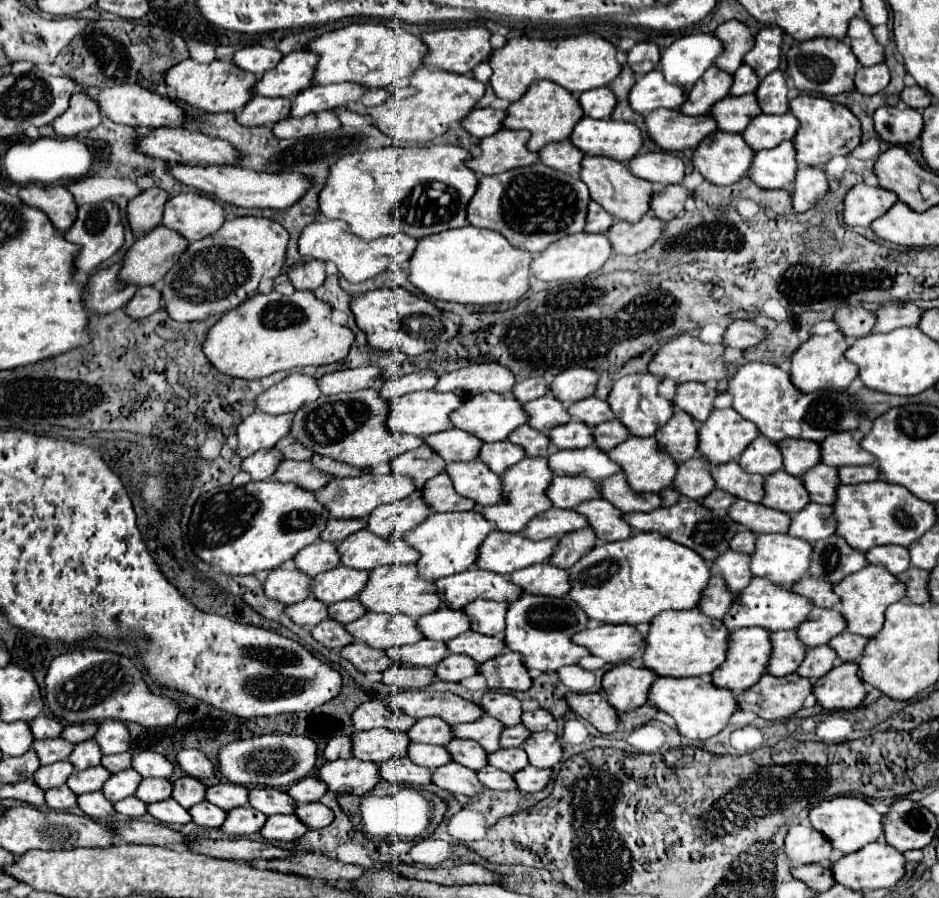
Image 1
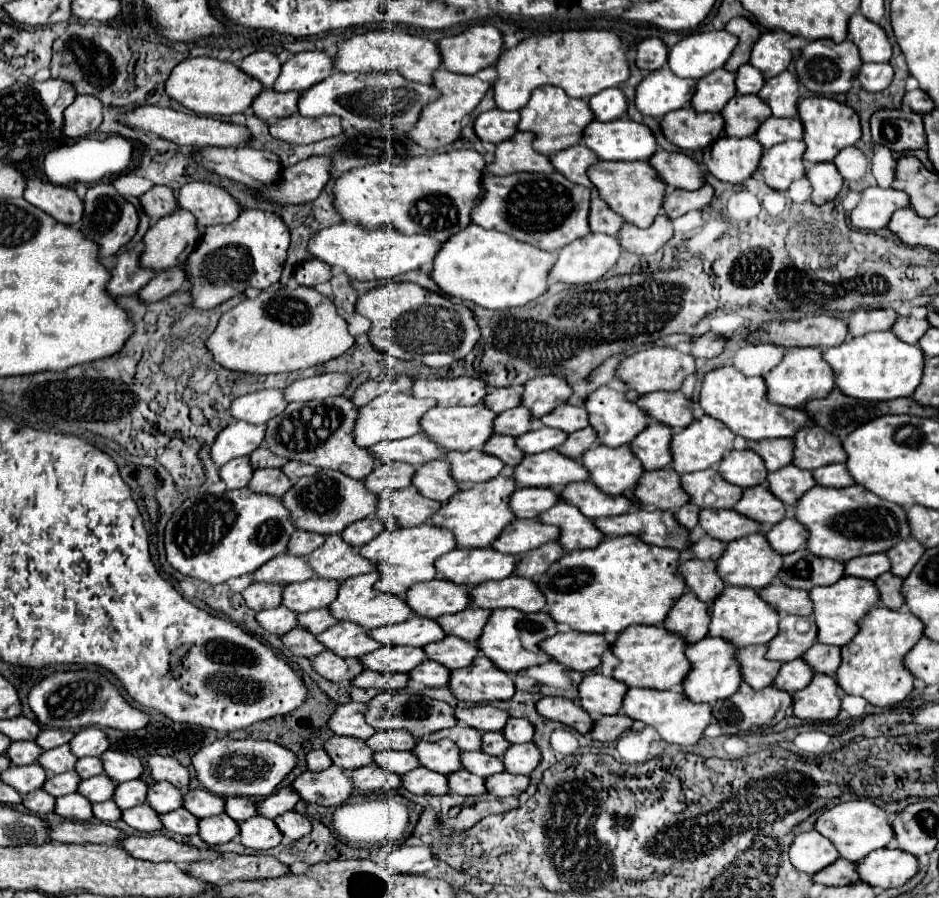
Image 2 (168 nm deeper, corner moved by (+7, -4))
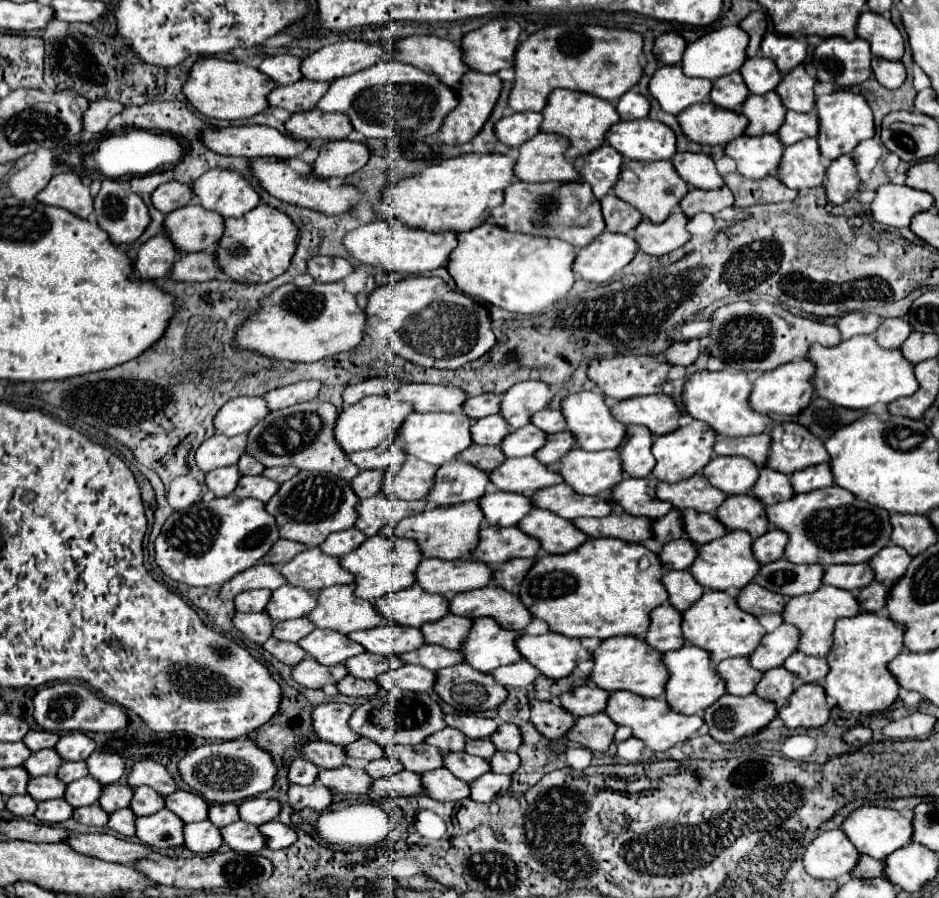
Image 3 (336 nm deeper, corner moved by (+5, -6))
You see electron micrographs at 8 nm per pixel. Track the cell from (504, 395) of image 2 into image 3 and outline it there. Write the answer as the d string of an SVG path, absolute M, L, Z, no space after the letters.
M480 394L480 396L468 398L464 402L464 408L462 410L472 420L478 420L478 418L496 414L498 412L498 406L500 406L500 396L496 396L496 394Z

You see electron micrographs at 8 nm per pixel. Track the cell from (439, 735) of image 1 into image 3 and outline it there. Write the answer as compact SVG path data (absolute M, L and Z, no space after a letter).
M360 738L354 744L346 746L346 756L354 758L354 760L376 760L384 756L384 748L374 744L368 738Z

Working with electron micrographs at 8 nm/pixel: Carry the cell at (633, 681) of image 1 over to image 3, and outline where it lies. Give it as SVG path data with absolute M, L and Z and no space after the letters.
M584 684L584 686L578 686L570 692L560 694L558 700L566 712L570 712L574 718L580 718L580 716L602 712L606 708L608 696L610 696L610 692Z

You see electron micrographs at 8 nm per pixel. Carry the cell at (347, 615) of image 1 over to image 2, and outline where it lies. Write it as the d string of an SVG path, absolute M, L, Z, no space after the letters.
M328 608L298 614L298 626L306 628L312 634L320 634L320 632L328 630L328 626L334 626L334 624L336 624L336 618L332 618L332 614L328 614Z

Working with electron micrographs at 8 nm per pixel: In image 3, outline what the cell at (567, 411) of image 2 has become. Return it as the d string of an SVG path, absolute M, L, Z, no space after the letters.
M542 410L542 412L536 412L534 416L530 416L530 422L540 428L542 432L546 434L554 434L554 432L564 432L566 430L566 420L560 412L556 410Z

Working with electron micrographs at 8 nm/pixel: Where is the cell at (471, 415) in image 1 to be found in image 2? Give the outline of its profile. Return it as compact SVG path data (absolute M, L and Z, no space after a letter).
M484 404L476 406L454 406L454 408L434 408L422 416L420 426L422 432L428 434L434 442L444 446L446 450L482 450L484 442L494 436L494 420L496 414L488 410Z

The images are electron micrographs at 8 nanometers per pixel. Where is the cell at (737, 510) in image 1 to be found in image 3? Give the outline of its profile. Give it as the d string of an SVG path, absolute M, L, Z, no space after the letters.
M678 510L678 512L684 532L694 544L706 544L726 534L726 528L718 520L714 520L712 514L694 512L694 510Z

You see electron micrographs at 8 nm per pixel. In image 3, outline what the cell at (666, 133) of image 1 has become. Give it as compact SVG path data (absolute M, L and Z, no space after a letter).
M694 104L678 114L682 132L700 144L726 146L730 140L744 136L748 128L746 116L730 110L716 108L714 104Z

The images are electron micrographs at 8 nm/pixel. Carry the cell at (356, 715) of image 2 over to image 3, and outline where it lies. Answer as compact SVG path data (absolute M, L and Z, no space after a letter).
M342 702L320 704L320 706L312 708L314 732L324 742L348 746L354 740L358 740L358 734L354 734L348 726L350 716L352 716L352 706L348 706L348 704L342 704Z

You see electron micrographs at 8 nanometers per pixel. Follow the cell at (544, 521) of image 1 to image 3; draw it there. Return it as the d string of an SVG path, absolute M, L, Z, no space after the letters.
M484 526L478 534L480 542L472 552L472 558L488 566L502 564L512 558L534 558L540 544L536 538L526 536L516 526L514 528L494 528Z

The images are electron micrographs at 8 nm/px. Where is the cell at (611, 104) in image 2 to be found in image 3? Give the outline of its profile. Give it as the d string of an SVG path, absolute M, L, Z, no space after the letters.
M630 90L618 100L616 110L618 110L622 120L646 118L650 114L650 100L646 96L642 96L642 94L638 94L636 90Z

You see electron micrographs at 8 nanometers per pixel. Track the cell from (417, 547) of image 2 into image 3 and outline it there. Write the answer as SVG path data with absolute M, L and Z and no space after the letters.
M372 536L366 542L362 542L360 548L342 556L340 564L344 570L354 574L354 582L356 582L354 596L374 602L386 594L392 594L392 592L412 586L414 584L414 570L420 564L420 560L422 560L422 554L420 554L418 544L414 540Z

